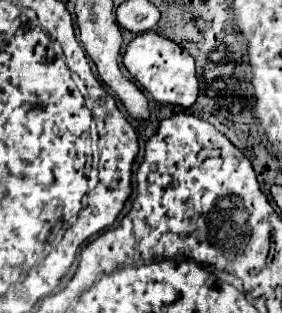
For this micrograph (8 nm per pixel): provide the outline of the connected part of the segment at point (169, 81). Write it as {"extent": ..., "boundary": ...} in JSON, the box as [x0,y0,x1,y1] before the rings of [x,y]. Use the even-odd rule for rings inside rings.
{"extent":[122,30,198,108],"boundary":[[[154,30],[134,36],[122,56],[124,68],[162,104],[174,104],[190,108],[198,98],[198,78],[194,70],[194,58],[182,50],[176,42],[156,34]]]}

